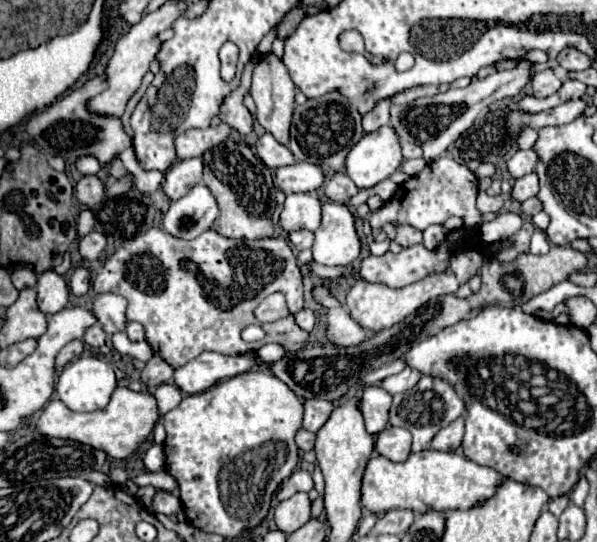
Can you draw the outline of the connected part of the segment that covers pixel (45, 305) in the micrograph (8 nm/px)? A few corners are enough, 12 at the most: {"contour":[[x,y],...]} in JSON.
{"contour":[[54,270],[38,276],[36,298],[44,314],[68,304],[68,284]]}

